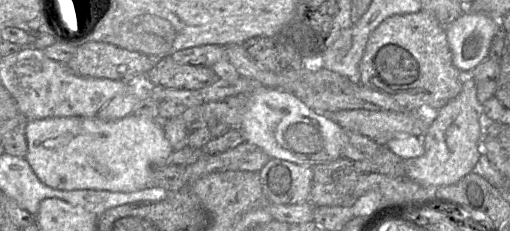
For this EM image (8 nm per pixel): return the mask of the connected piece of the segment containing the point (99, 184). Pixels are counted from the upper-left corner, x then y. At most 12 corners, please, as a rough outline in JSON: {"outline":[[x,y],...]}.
{"outline":[[130,114],[29,120],[26,161],[58,190],[135,192],[174,151]]}

